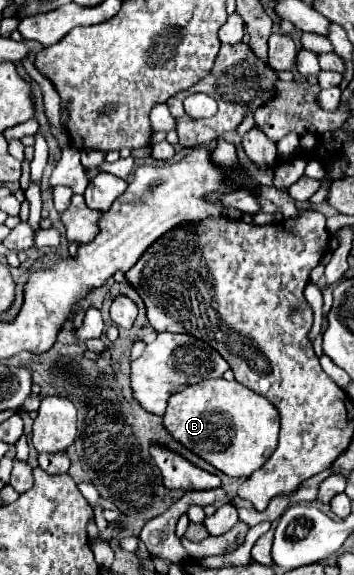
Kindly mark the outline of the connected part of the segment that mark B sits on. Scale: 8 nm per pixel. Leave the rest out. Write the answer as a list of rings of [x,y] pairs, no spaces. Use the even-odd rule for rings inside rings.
[[[205,379],[169,397],[163,415],[169,435],[217,471],[245,479],[269,459],[279,439],[279,411],[237,381]]]

